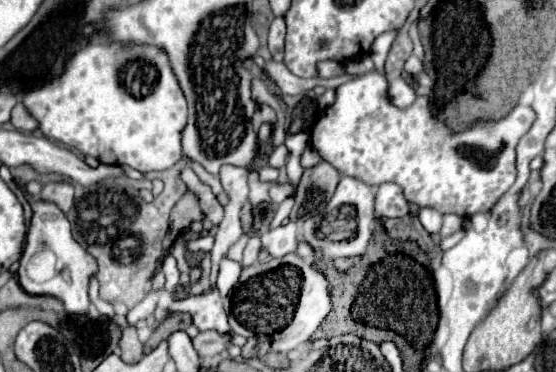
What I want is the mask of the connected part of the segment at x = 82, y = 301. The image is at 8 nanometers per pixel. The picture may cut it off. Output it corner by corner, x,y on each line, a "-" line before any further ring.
31,198
29,202
33,206
33,220
31,220
25,252
21,256
21,266
17,272
19,284
29,294
57,296
63,302
67,314
87,316
89,314
89,294
87,294
89,278
97,270
95,258
73,240
69,220
55,204
43,202
43,200
31,200

